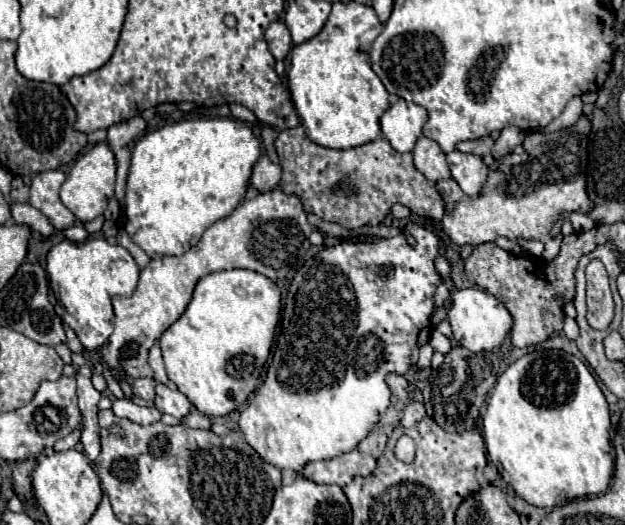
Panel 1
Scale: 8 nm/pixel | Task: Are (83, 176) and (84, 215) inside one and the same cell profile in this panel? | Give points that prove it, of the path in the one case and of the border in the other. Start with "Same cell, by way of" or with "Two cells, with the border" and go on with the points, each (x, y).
Same cell, by way of (84, 196)

